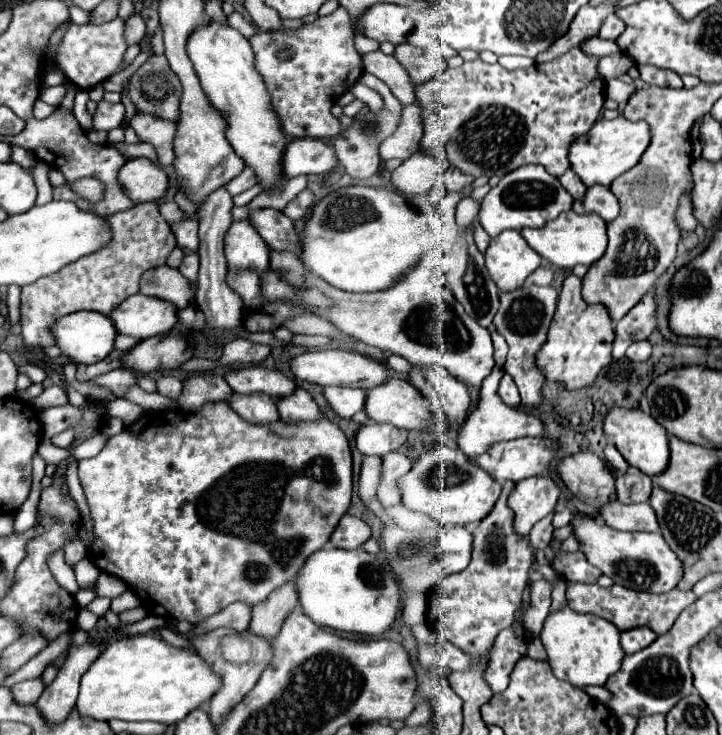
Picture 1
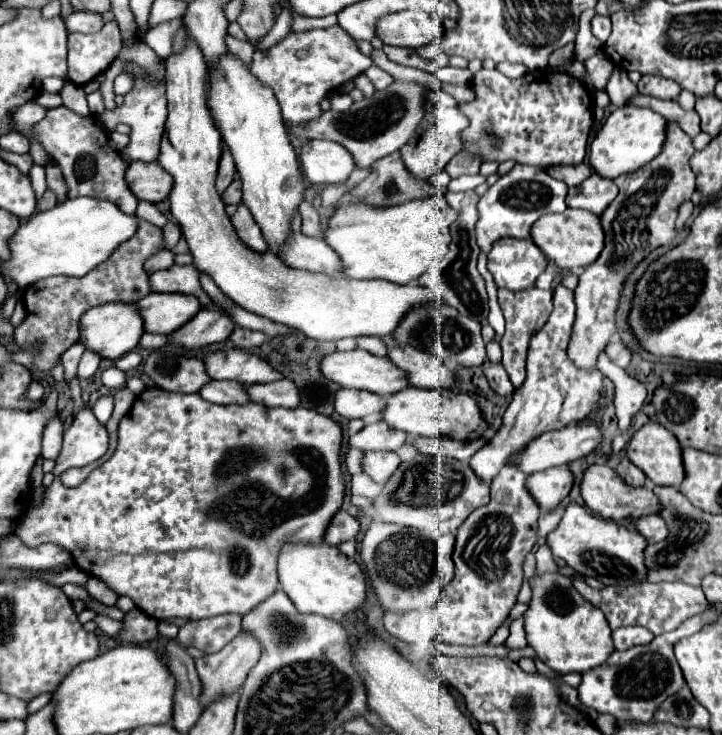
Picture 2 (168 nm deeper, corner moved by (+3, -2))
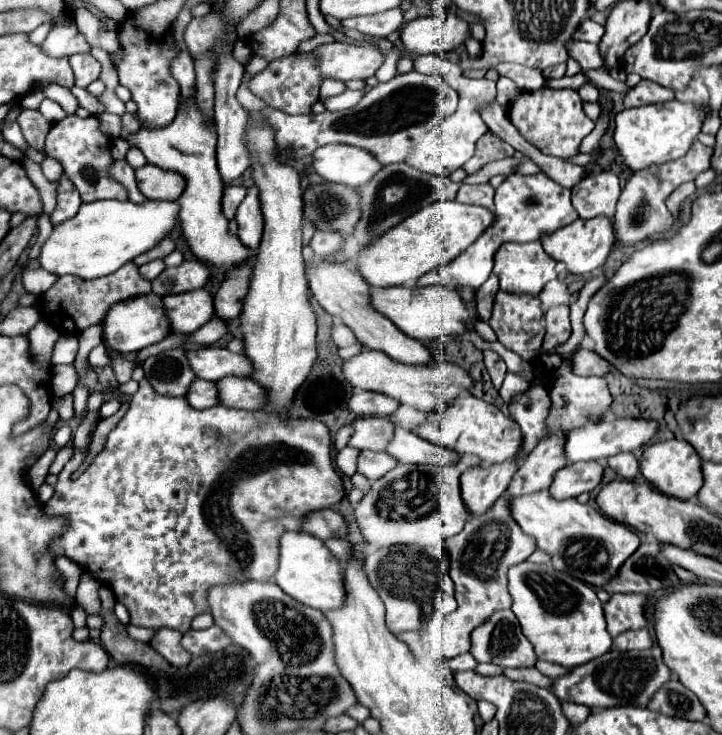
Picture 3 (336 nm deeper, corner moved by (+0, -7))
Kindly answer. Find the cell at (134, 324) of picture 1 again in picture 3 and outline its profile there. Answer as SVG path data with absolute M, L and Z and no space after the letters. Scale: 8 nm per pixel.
M187 291L179 295L163 297L165 313L171 321L171 329L175 333L193 333L213 319L213 297L209 291Z

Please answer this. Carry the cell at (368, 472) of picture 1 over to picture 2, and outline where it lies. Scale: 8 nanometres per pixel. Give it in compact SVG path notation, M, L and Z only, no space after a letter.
M350 448L350 452L346 454L346 468L352 476L362 472L362 456L364 456L364 452L360 452L356 448Z

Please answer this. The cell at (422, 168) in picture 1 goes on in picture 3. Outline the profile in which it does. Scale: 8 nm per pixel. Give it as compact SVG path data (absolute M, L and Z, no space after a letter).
M423 55L415 59L415 71L427 73L427 75L439 75L443 81L447 81L457 93L459 93L459 107L453 115L445 117L441 127L431 129L427 135L421 137L421 141L413 147L411 155L405 159L405 163L421 173L429 175L441 175L449 177L457 167L467 163L475 153L475 143L479 137L483 137L489 127L485 125L479 109L483 105L489 105L495 101L495 83L489 79L469 79L463 75L461 67L457 63L451 63L443 55Z

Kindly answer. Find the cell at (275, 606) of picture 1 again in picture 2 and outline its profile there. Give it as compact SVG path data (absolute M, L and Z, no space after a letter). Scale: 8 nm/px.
M242 630L242 632L240 632L228 646L224 646L220 652L194 660L194 662L196 662L198 676L200 676L202 686L204 686L202 704L208 704L208 700L210 700L210 698L216 698L218 694L230 694L230 692L234 692L236 688L240 688L240 686L244 684L244 680L246 680L250 668L254 668L254 664L258 662L260 652L262 652L260 640L258 640L254 634Z

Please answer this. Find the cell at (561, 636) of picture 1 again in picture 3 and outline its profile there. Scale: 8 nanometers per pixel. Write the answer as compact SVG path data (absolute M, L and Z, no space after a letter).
M523 561L509 567L507 577L509 595L513 599L511 611L515 613L523 635L533 643L539 659L569 669L609 651L611 635L605 629L603 607L593 587L563 571L555 571L549 563L537 565Z

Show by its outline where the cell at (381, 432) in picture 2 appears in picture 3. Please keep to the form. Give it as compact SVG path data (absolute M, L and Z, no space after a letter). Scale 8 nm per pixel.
M357 417L353 423L353 435L349 439L351 447L363 447L371 451L385 451L393 437L393 423L383 417Z

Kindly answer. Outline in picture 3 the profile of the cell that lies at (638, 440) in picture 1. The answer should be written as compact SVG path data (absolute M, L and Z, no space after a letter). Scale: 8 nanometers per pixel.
M679 439L647 445L643 451L643 457L641 457L641 473L659 491L673 495L677 499L693 499L693 497L697 497L699 489L703 487L701 457L687 441L679 441Z

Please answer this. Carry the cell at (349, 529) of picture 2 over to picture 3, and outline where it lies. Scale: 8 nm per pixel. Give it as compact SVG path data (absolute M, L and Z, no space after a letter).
M319 509L311 511L303 517L303 531L319 537L319 539L331 539L331 537L347 537L347 523L345 519L333 511L333 509Z

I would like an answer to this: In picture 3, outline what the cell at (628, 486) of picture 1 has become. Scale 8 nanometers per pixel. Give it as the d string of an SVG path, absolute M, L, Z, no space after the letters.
M633 453L613 455L611 459L607 459L607 465L609 465L615 473L619 473L619 475L623 475L623 477L633 477L633 475L637 473L637 467L639 467L639 463L637 463L637 459L635 459Z

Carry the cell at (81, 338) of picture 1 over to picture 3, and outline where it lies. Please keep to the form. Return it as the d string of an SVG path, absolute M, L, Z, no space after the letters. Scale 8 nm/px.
M155 293L131 297L123 303L115 303L115 307L109 309L109 315L103 319L103 343L107 349L117 353L137 353L143 347L149 347L153 343L159 343L171 333L169 319L165 315L163 297L157 297Z

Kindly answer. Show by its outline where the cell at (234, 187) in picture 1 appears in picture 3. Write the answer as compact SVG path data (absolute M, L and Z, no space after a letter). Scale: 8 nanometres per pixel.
M225 187L225 193L223 193L223 199L221 199L221 209L223 209L223 215L231 221L235 217L235 211L239 207L239 203L243 201L243 197L247 195L247 189L245 187Z

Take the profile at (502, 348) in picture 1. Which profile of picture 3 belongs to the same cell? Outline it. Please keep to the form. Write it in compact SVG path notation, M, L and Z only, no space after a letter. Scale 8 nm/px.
M495 273L489 275L489 279L477 289L477 309L479 309L479 315L483 321L487 321L491 317L491 307L493 307L493 297L495 297L495 291L499 291L499 279Z

